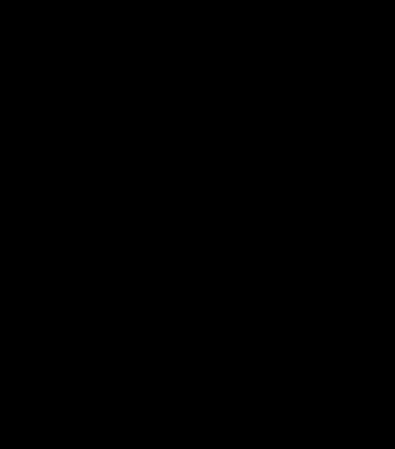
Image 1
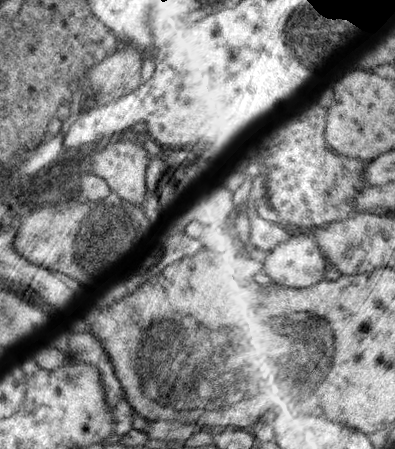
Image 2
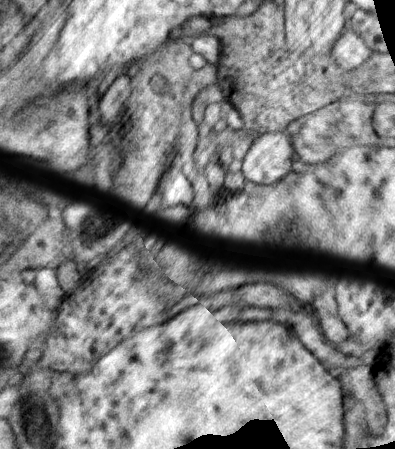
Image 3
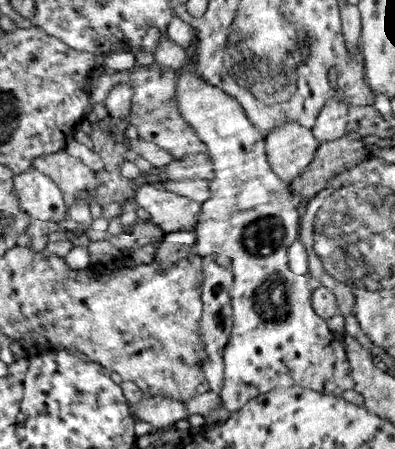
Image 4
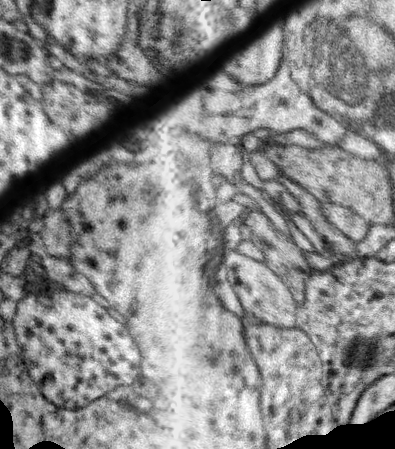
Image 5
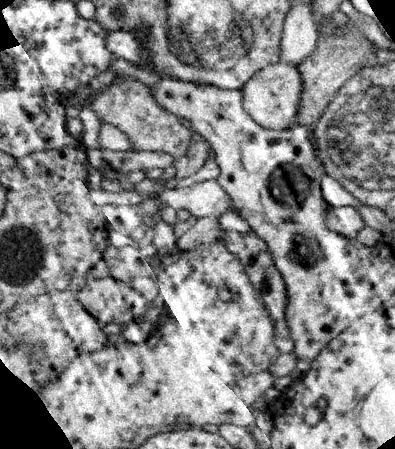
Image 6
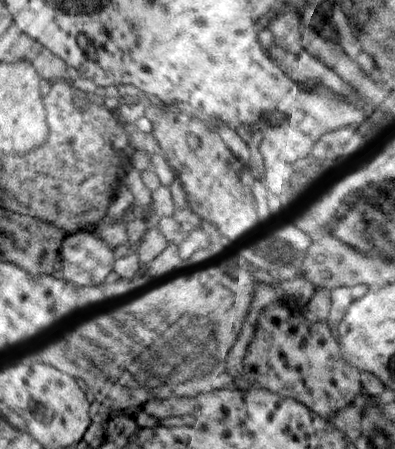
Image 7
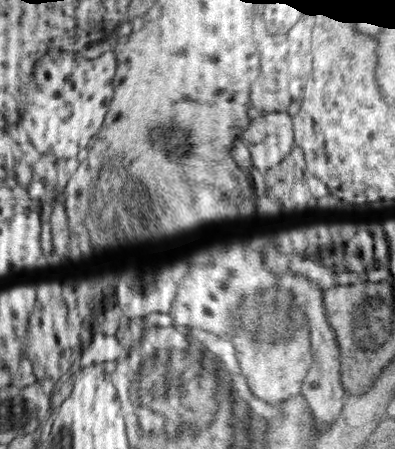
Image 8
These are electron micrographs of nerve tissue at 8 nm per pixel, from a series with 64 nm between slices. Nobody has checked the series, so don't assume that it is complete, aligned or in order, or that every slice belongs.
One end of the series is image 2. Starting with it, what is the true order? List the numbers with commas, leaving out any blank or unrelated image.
2, 7, 3, 8, 5, 6, 4

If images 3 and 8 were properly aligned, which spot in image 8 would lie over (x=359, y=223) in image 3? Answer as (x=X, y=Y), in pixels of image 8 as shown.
(x=191, y=80)

